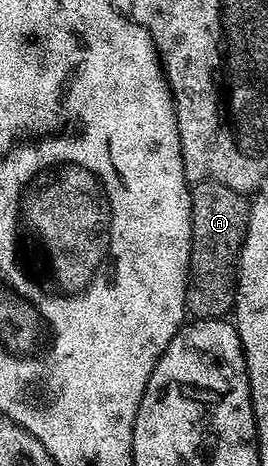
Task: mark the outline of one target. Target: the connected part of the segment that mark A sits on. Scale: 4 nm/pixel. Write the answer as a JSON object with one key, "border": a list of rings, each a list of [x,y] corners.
{"border":[[[220,183],[191,187],[191,264],[187,270],[187,311],[195,319],[222,319],[232,314],[239,254],[247,236],[249,199]]]}

